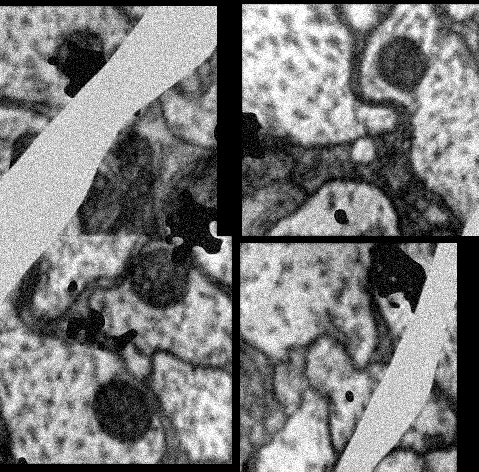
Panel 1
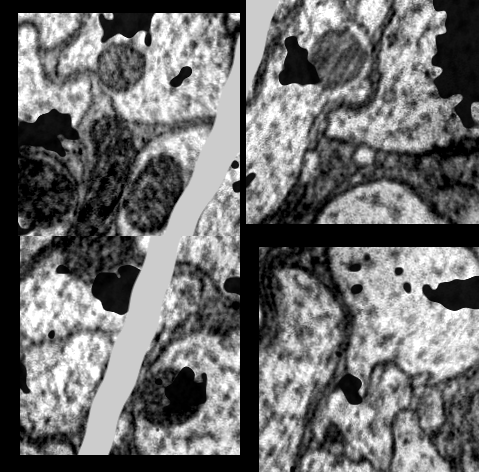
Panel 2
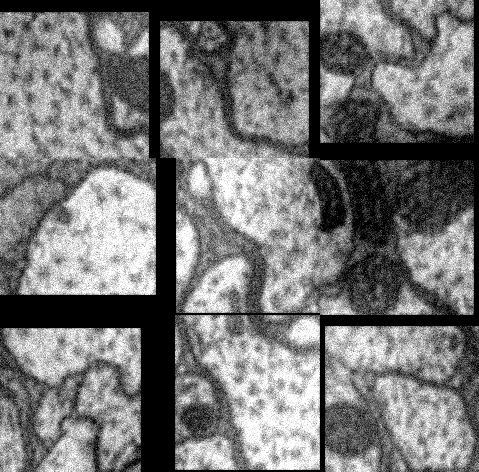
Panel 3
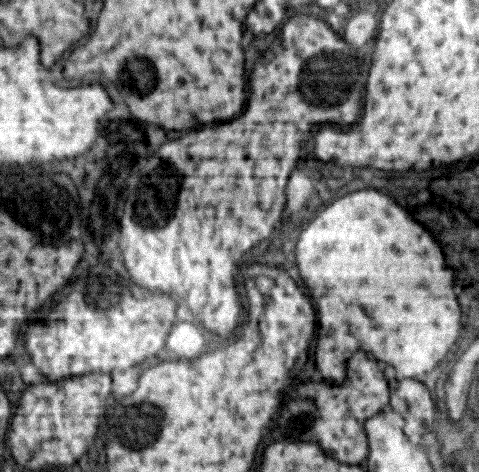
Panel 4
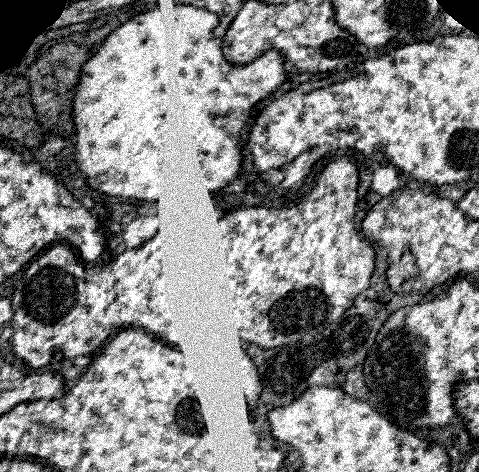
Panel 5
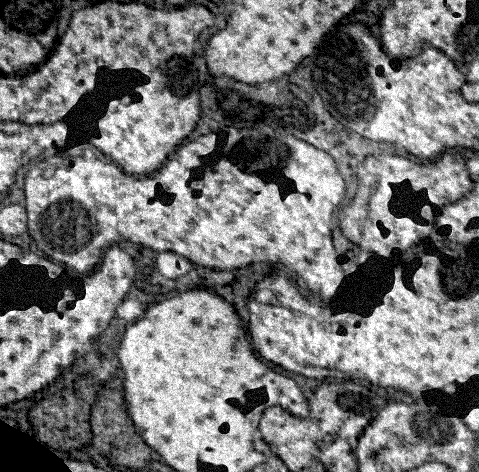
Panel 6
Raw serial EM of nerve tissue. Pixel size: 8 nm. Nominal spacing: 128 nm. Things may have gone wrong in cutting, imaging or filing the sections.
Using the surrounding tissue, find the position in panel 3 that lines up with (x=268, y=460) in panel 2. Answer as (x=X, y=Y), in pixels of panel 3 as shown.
(x=271, y=438)

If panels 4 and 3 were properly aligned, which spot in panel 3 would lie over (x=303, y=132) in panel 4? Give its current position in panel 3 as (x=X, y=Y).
(x=165, y=152)

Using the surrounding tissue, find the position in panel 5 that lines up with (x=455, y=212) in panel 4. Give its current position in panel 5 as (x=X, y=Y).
(x=37, y=117)

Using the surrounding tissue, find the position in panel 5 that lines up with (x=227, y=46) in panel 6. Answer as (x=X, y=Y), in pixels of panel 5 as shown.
(x=293, y=421)

